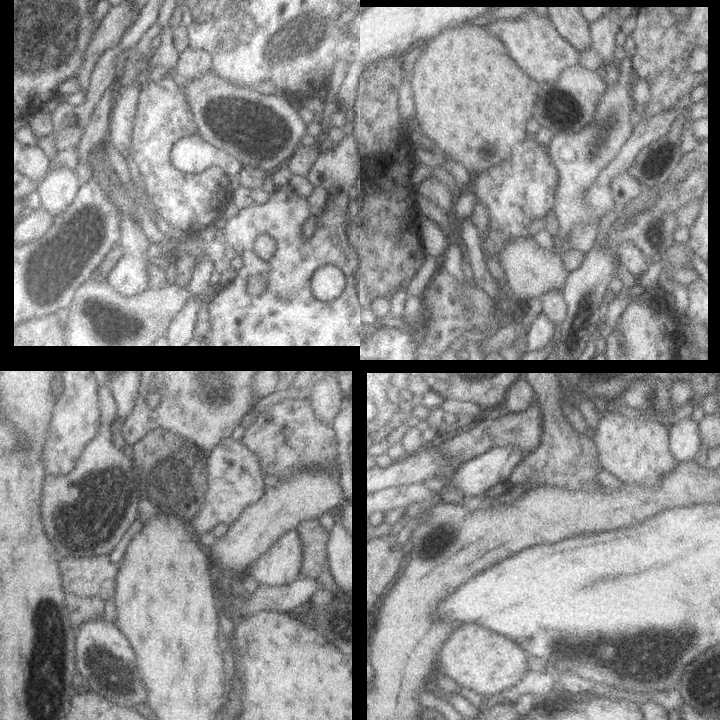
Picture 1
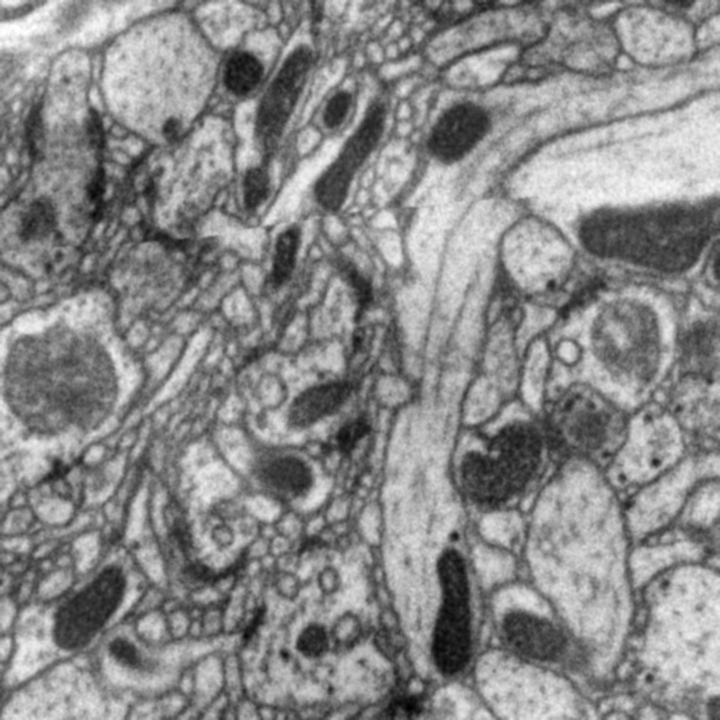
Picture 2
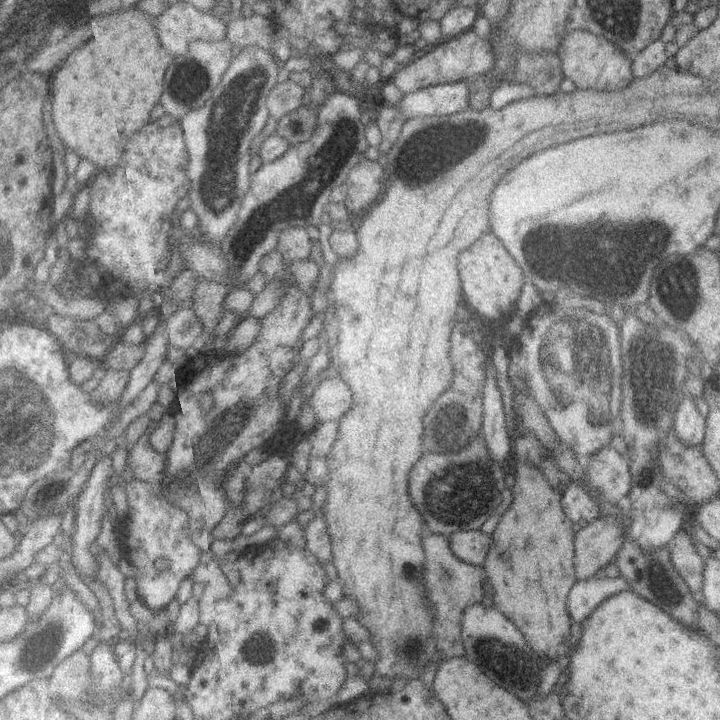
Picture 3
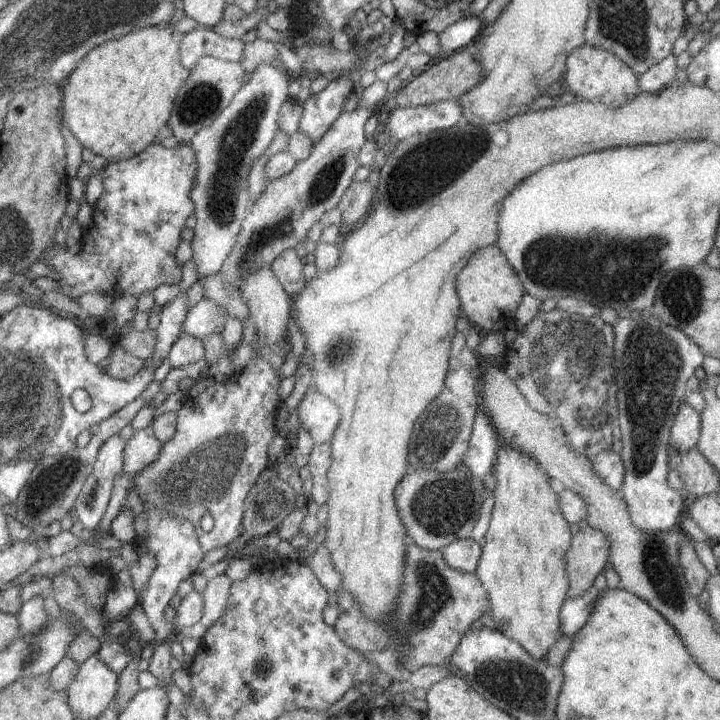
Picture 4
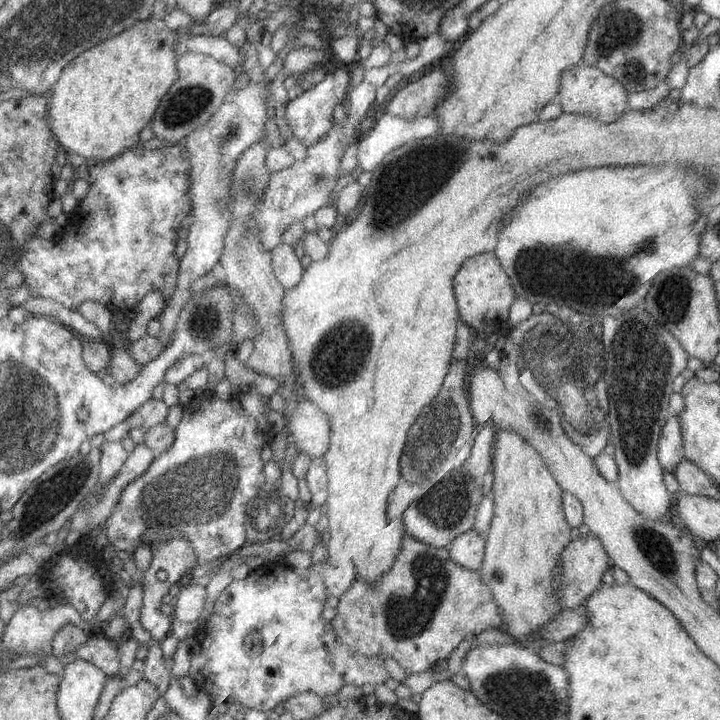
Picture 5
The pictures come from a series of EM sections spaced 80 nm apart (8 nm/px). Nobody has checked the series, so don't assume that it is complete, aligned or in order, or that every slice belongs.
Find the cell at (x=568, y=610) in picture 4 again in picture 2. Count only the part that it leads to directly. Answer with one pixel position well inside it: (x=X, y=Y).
(x=644, y=562)

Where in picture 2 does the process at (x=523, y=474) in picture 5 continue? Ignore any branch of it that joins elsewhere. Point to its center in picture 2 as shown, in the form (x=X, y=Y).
(x=576, y=548)

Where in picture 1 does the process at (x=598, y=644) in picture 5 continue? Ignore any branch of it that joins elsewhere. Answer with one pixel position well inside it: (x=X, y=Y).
(x=320, y=719)

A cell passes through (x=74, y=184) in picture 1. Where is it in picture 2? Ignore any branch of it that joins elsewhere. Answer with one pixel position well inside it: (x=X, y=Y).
(x=88, y=550)

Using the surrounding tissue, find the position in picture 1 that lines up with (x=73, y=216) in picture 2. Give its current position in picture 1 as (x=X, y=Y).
(x=399, y=243)

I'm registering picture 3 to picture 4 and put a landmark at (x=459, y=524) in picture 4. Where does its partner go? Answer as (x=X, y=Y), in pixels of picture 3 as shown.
(x=469, y=515)

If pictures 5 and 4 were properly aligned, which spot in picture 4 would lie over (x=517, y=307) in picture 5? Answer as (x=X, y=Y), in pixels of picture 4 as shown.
(x=527, y=302)

